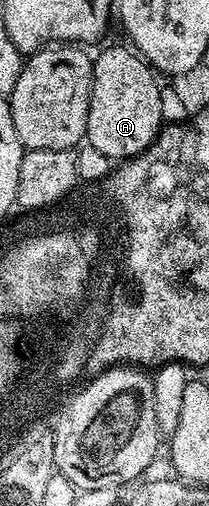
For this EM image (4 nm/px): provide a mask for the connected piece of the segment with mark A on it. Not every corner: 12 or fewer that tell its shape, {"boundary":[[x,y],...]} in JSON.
{"boundary":[[124,45],[92,62],[86,141],[109,159],[162,128],[161,82]]}

